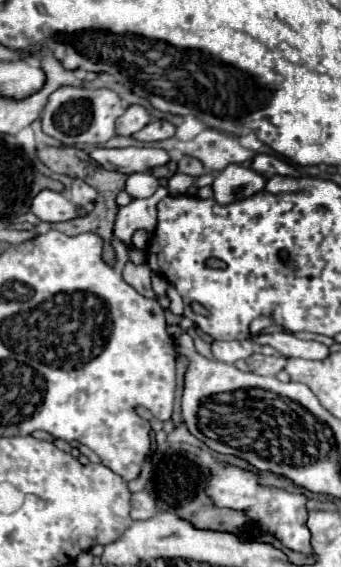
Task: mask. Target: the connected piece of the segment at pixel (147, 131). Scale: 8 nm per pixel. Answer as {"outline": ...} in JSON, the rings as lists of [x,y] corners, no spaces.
{"outline":[[[157,119],[157,121],[151,121],[147,127],[143,127],[141,131],[137,131],[133,137],[137,141],[163,141],[163,139],[169,139],[175,135],[175,125],[165,121],[165,119]]]}

